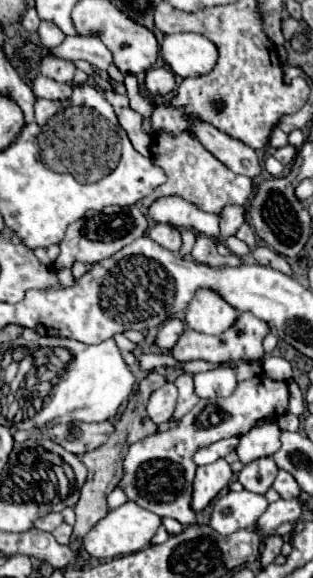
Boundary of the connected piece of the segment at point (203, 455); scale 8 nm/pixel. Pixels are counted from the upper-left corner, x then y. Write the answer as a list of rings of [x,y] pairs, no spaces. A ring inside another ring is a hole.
[[[225,438],[225,440],[213,442],[209,446],[203,446],[193,454],[193,462],[201,466],[201,464],[211,464],[219,458],[225,458],[231,450],[235,450],[237,442],[239,442],[239,438]]]

